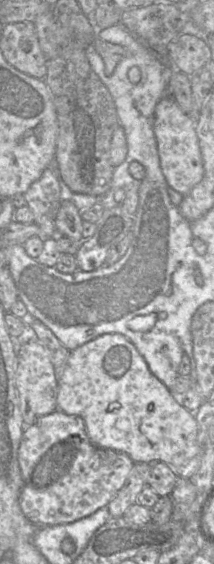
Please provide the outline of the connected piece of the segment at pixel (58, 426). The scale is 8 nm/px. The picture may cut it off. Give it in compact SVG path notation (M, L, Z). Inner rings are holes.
M59 409L25 427L18 449L18 462L23 480L19 497L20 508L26 518L36 526L72 523L107 506L122 488L134 466L133 460L127 454L94 445L88 438L83 419Z

